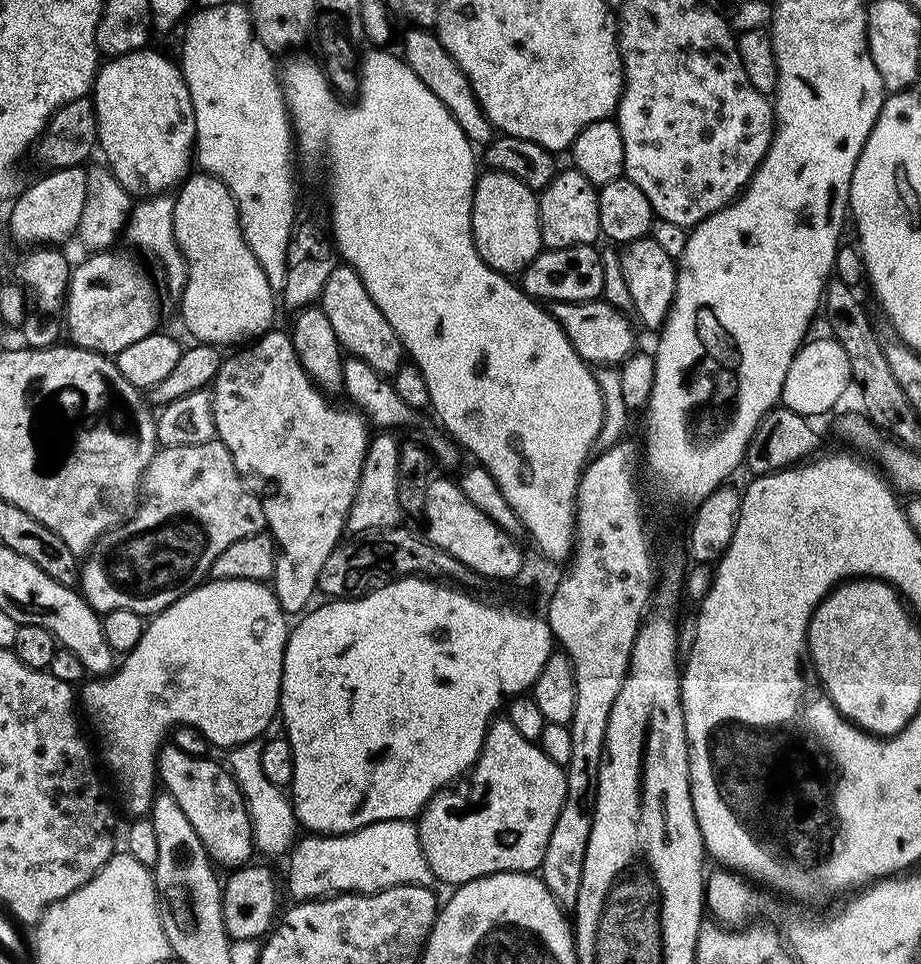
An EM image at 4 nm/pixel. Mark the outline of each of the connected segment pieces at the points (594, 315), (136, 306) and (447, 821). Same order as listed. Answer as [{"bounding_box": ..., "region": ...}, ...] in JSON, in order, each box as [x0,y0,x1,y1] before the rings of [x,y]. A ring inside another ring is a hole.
[{"bounding_box":[550,298,636,366],"region":[[[604,298],[582,302],[558,300],[551,305],[550,311],[558,326],[562,326],[566,338],[570,338],[574,350],[583,360],[587,360],[589,365],[619,366],[632,355],[632,343],[636,340],[635,334],[632,333],[633,321],[628,321],[614,305],[607,304]]]},{"bounding_box":[62,250,161,358],"region":[[[116,250],[93,251],[85,256],[80,265],[72,268],[72,276],[68,279],[68,294],[64,297],[62,317],[68,327],[67,339],[77,348],[101,352],[103,356],[114,358],[126,350],[126,346],[157,331],[161,325],[160,300],[156,297],[156,288],[151,278],[130,257],[119,256]]]},{"bounding_box":[419,718,566,886],"region":[[[506,718],[493,720],[488,725],[480,756],[466,778],[435,792],[420,813],[419,855],[442,883],[451,886],[499,872],[535,873],[546,854],[546,842],[550,842],[550,834],[554,834],[554,822],[558,822],[558,814],[566,798],[564,773],[561,765],[546,758],[539,743],[522,738],[522,734],[518,734]]]}]

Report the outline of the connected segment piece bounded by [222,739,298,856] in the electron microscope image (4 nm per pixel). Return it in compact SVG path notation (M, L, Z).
M251 740L245 744L239 744L227 749L223 753L222 764L231 772L236 784L240 787L247 804L249 818L252 820L252 834L255 840L255 847L266 855L274 854L280 856L289 851L297 843L298 825L296 812L292 808L292 801L285 794L285 791L277 784L270 782L262 771L262 754L260 753L261 741Z

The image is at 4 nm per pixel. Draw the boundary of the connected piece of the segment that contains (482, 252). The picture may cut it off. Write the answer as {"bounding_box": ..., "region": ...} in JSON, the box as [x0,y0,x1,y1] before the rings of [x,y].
{"bounding_box":[472,170,542,274],"region":[[[493,170],[485,171],[477,179],[474,198],[472,199],[472,237],[476,243],[478,254],[495,271],[505,274],[523,273],[528,263],[542,250],[542,234],[540,233],[539,202],[535,191],[523,180],[509,173]]]}

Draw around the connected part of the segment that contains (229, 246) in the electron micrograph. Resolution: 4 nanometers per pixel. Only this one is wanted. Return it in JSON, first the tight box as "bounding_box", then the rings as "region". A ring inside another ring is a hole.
{"bounding_box":[174,171,276,346],"region":[[[206,171],[195,172],[179,185],[174,198],[175,242],[185,260],[180,316],[197,343],[238,346],[273,327],[276,292],[243,238],[238,205],[226,184]]]}

